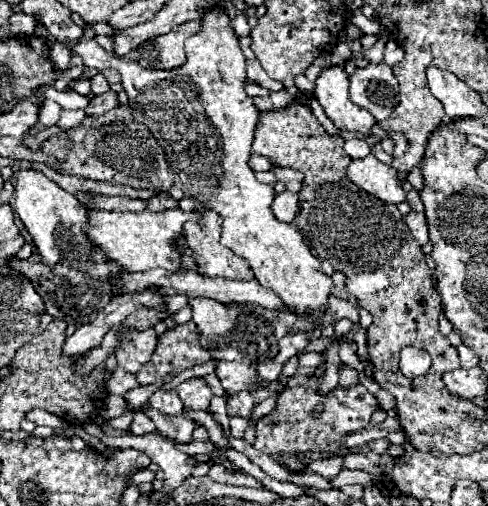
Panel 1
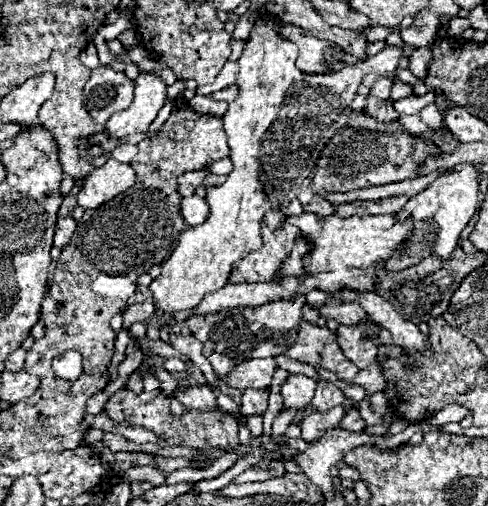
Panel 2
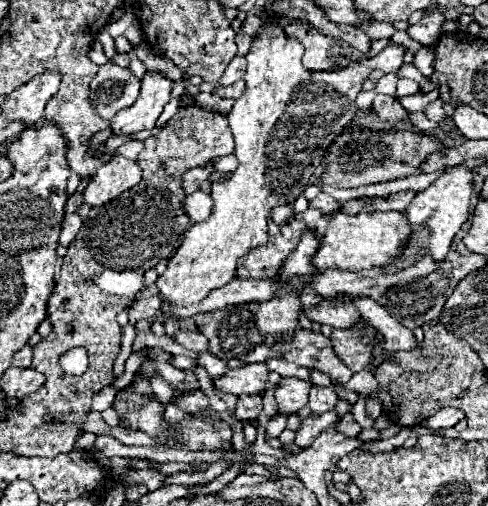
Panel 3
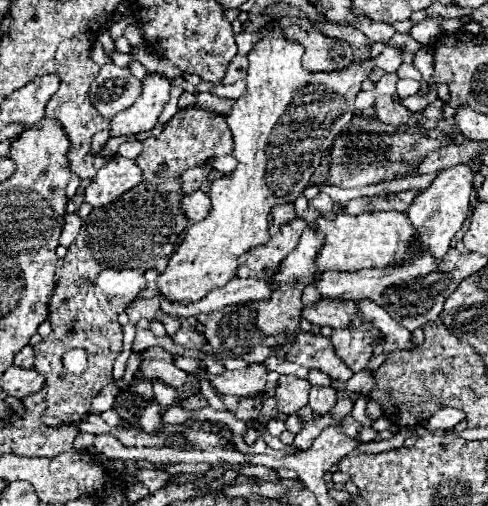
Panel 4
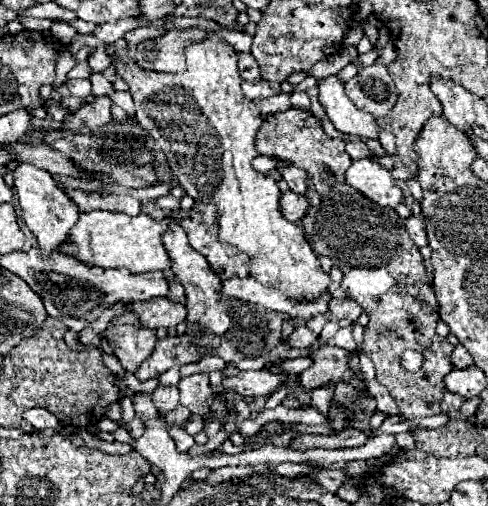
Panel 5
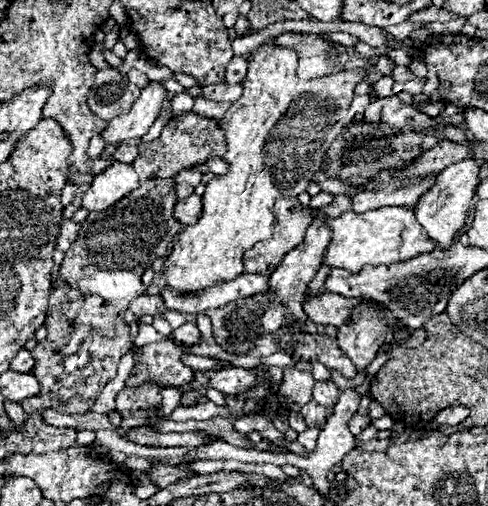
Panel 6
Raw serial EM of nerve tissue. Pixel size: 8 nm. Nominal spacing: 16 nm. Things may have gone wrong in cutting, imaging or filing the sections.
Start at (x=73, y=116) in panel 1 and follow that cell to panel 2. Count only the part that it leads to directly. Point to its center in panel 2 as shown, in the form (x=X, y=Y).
(x=412, y=123)

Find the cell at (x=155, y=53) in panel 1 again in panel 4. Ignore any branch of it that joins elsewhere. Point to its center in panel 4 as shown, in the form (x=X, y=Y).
(x=323, y=54)

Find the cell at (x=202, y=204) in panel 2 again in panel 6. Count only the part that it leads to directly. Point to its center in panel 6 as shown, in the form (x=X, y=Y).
(x=190, y=210)

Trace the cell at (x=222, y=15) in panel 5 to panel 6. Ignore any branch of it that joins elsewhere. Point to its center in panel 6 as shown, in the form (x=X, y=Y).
(x=268, y=6)

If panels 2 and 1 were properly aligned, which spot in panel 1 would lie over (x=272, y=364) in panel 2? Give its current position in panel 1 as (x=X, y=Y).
(x=221, y=368)

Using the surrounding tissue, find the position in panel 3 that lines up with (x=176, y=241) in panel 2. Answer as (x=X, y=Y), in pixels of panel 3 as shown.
(x=182, y=237)

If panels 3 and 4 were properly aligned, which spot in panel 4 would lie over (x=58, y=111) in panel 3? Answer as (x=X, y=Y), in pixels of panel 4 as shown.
(x=58, y=111)

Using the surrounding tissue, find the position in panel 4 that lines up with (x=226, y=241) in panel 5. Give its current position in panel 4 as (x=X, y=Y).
(x=261, y=241)

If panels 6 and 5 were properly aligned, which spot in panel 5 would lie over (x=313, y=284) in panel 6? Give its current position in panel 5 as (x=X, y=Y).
(x=178, y=287)

